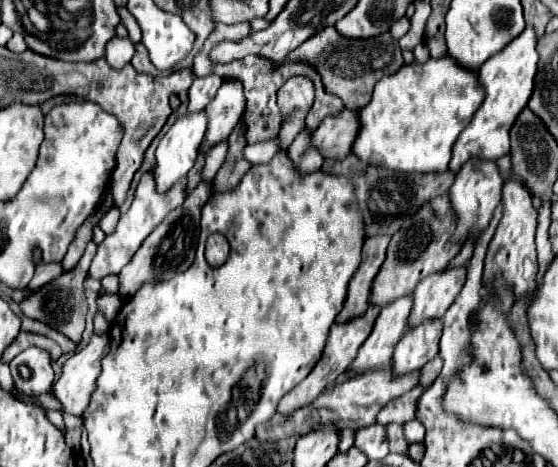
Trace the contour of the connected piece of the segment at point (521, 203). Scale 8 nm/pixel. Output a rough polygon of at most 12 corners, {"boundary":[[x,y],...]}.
{"boundary":[[505,179],[503,217],[483,283],[501,269],[523,297],[535,289],[537,209]]}

